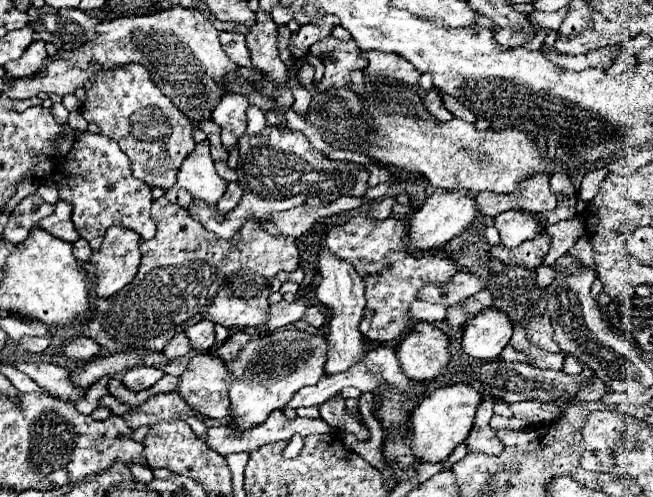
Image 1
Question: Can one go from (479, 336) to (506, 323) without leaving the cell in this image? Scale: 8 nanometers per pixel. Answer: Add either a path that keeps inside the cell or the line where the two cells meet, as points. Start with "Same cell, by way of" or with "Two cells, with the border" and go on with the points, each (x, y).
Same cell, by way of (494, 337)

